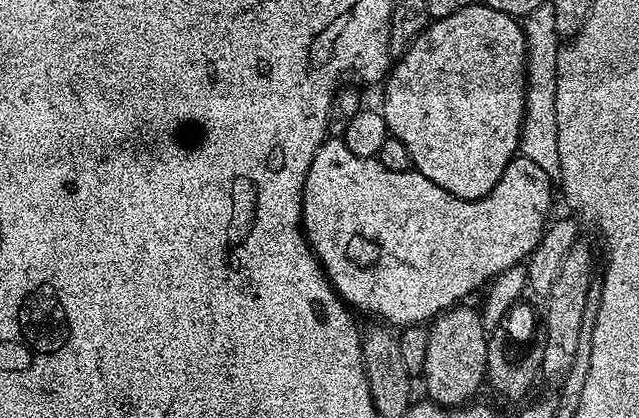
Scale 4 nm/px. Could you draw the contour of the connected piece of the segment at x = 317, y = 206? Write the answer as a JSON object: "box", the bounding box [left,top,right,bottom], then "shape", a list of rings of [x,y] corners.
{"box":[303,138,553,326],"shape":[[[328,138],[323,145],[313,154],[313,162],[307,171],[305,186],[303,187],[303,232],[307,235],[307,242],[315,252],[319,260],[319,265],[323,267],[323,273],[333,287],[335,292],[342,298],[344,304],[356,313],[368,312],[371,316],[376,316],[376,321],[387,326],[423,326],[435,319],[443,312],[448,312],[450,308],[462,305],[463,300],[470,292],[475,292],[484,285],[509,270],[515,265],[522,265],[530,257],[531,253],[542,240],[543,232],[548,228],[548,223],[552,219],[551,214],[551,185],[553,179],[549,174],[533,162],[530,158],[525,158],[522,154],[516,155],[515,159],[509,162],[509,166],[501,174],[501,178],[494,187],[494,191],[485,194],[481,200],[462,200],[449,190],[437,186],[437,182],[429,182],[421,173],[414,170],[408,172],[398,172],[389,170],[383,166],[381,161],[370,156],[369,158],[357,158],[349,146],[341,138]]]}

